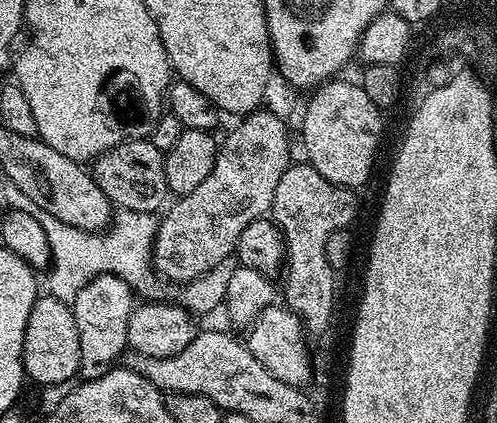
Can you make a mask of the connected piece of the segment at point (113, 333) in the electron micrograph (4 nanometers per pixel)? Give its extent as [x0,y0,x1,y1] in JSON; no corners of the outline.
[71,273,135,381]

